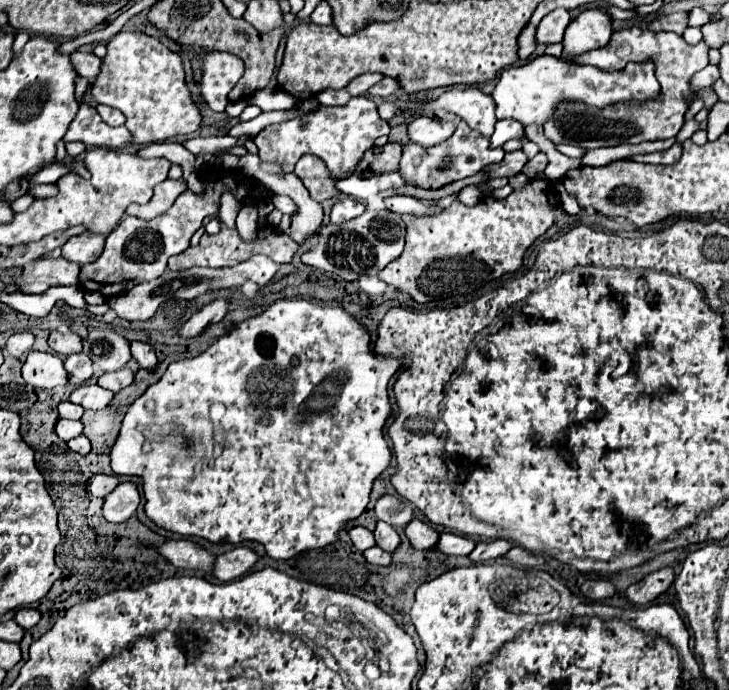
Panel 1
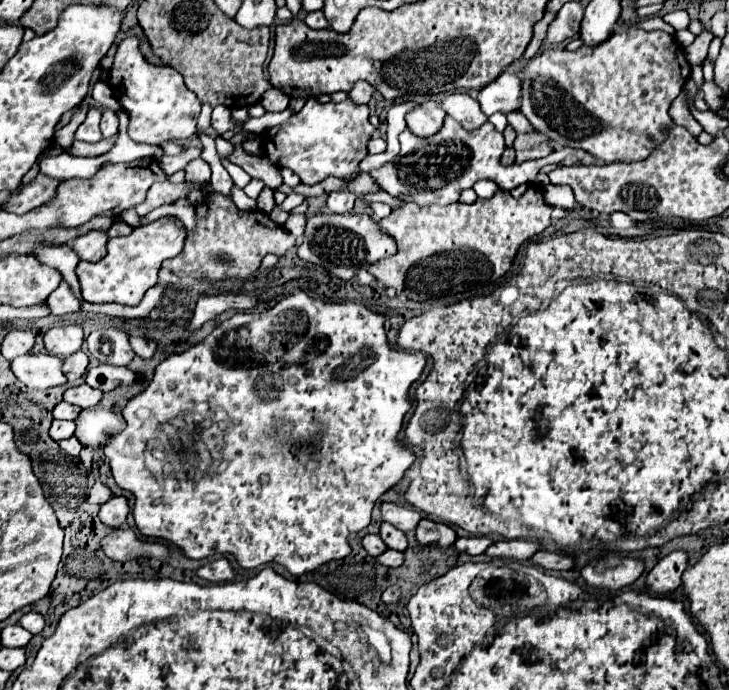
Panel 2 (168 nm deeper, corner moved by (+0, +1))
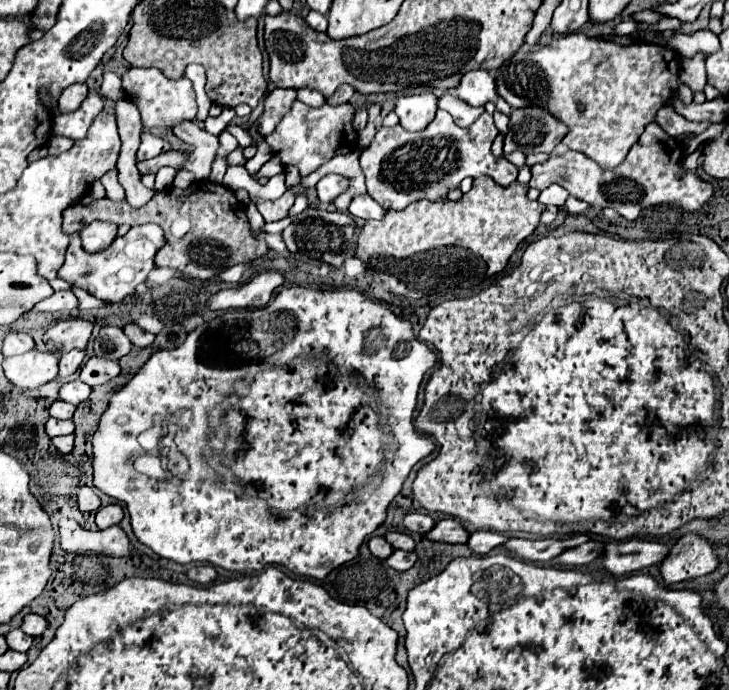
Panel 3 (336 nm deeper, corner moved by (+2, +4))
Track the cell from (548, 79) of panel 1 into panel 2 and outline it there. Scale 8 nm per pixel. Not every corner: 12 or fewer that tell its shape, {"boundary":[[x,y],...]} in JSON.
{"boundary":[[502,72],[478,94],[486,116],[520,110],[522,80]]}

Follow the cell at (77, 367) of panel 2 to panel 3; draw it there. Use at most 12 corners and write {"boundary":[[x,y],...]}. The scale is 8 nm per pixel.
{"boundary":[[84,351],[60,357],[60,377],[72,377],[84,361]]}

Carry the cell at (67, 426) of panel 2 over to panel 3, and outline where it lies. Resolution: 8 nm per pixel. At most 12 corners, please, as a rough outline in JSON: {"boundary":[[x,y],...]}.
{"boundary":[[48,419],[48,437],[74,433],[72,421]]}

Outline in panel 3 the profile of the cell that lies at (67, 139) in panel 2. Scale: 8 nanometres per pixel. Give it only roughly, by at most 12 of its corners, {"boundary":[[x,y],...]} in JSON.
{"boundary":[[74,83],[58,99],[60,111],[74,111],[88,95],[86,83]]}

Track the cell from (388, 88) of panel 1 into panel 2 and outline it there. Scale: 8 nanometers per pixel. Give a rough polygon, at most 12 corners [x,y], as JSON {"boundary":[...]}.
{"boundary":[[360,80],[350,90],[350,100],[368,104],[374,88]]}

